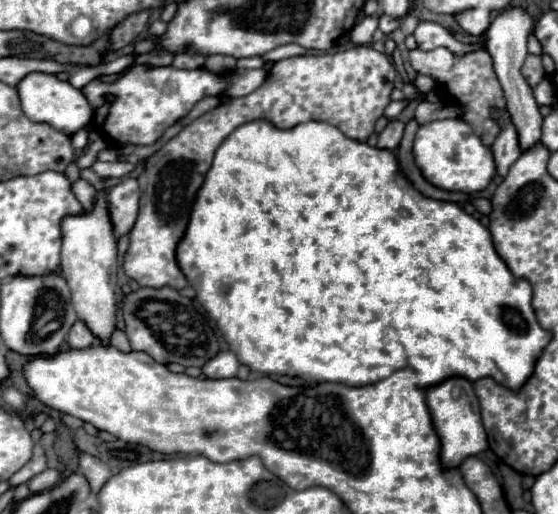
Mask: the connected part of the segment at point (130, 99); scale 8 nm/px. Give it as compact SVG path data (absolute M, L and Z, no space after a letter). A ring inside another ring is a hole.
M137 65L113 85L105 85L97 79L91 81L87 87L83 87L83 93L89 99L91 107L99 107L103 103L105 93L115 95L109 119L101 127L103 135L111 143L153 145L163 135L163 131L169 129L173 123L177 123L179 119L183 119L197 101L201 101L207 95L221 95L223 89L225 89L225 79L205 69L193 69L193 71L175 69L175 67L145 69L143 65Z

